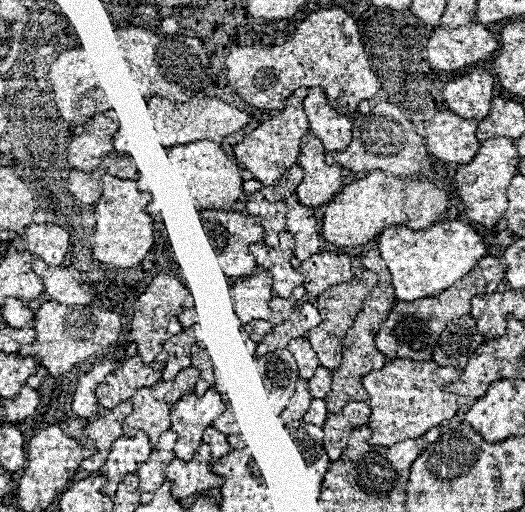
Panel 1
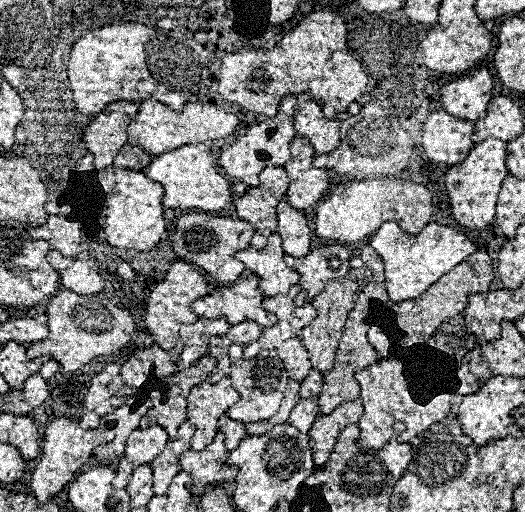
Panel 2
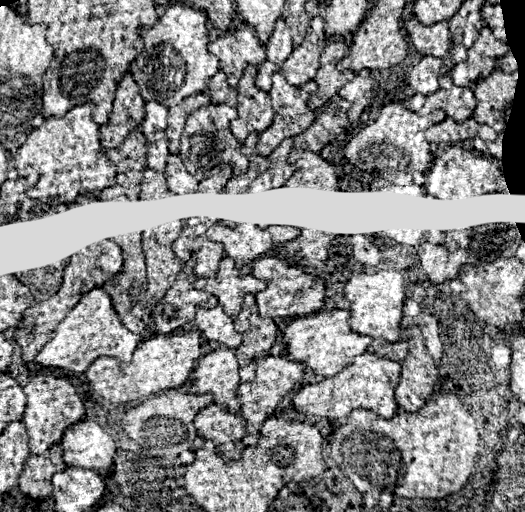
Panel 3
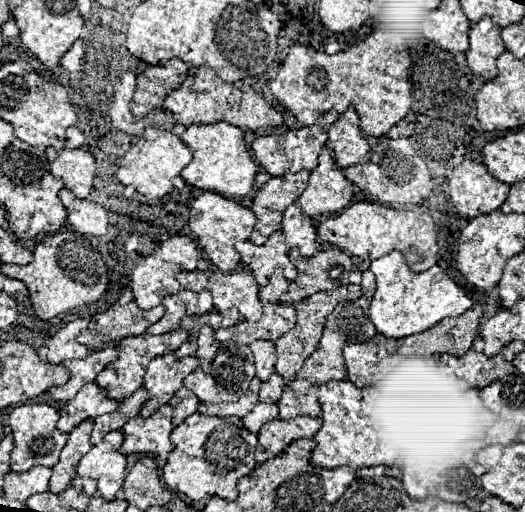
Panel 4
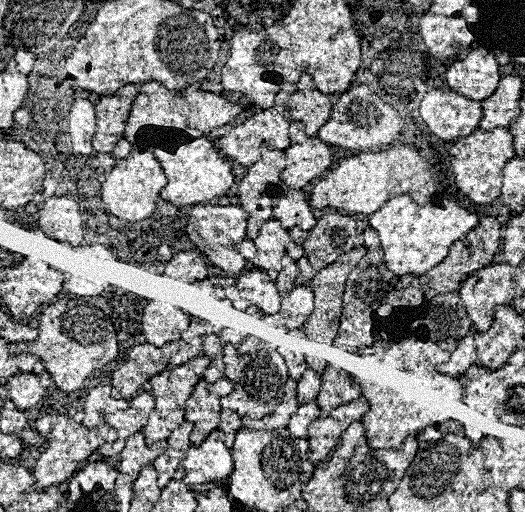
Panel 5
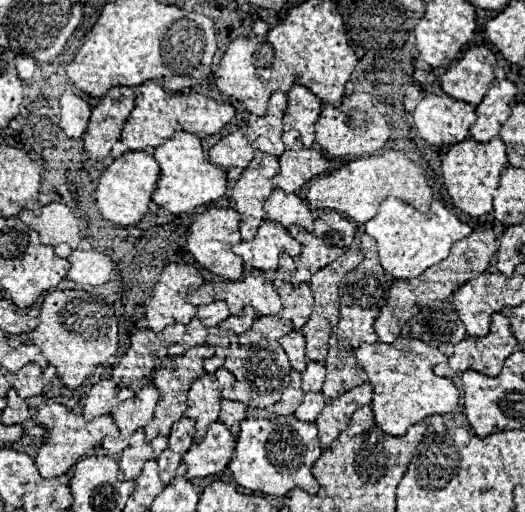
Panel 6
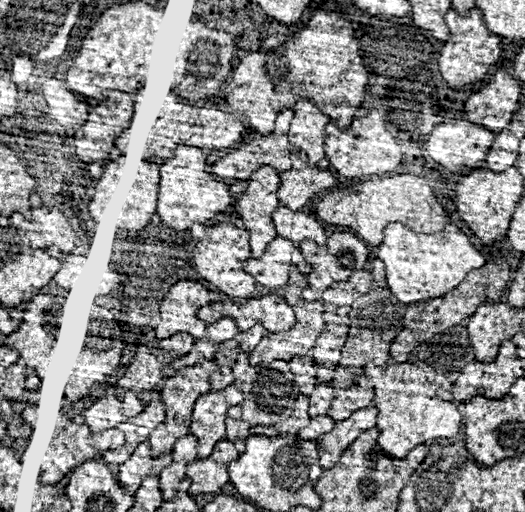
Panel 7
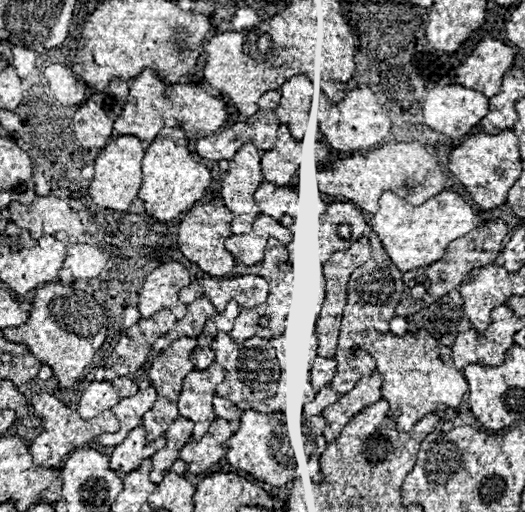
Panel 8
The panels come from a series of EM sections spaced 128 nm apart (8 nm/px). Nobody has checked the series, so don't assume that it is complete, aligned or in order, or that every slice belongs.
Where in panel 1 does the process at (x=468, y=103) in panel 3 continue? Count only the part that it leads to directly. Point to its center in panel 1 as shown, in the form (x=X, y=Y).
(x=7, y=372)

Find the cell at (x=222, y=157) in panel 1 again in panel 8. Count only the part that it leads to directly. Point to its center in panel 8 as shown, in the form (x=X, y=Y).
(x=172, y=182)

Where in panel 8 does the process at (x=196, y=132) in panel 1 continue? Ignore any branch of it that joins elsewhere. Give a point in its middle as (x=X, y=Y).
(x=153, y=104)

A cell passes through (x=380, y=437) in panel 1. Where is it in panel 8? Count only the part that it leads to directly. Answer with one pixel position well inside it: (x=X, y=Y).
(x=414, y=381)

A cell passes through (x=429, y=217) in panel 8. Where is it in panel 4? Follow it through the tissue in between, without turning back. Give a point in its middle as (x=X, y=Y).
(x=406, y=302)

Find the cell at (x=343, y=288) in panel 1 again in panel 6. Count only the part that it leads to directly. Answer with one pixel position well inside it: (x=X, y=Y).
(x=326, y=284)

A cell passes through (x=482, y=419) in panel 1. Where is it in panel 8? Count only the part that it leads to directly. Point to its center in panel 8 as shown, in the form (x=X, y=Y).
(x=499, y=397)

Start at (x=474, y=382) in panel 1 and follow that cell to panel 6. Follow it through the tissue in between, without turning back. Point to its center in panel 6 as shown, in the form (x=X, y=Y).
(x=484, y=355)

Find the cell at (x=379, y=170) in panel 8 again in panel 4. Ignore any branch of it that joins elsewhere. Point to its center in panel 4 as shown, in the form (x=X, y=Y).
(x=368, y=230)

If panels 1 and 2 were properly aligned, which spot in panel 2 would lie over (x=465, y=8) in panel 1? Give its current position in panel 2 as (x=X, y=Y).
(x=463, y=9)

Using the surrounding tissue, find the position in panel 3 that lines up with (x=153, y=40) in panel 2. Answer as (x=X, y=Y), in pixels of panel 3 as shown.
(x=397, y=474)

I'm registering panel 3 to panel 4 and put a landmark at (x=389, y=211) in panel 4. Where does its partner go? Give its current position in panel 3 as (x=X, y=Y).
(x=154, y=394)

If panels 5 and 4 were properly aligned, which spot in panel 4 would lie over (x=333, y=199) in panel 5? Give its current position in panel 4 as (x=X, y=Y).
(x=340, y=230)

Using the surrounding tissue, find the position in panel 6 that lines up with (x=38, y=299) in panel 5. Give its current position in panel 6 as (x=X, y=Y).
(x=41, y=291)

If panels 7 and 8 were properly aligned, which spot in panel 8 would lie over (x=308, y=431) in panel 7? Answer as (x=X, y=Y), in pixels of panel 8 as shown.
(x=311, y=408)

